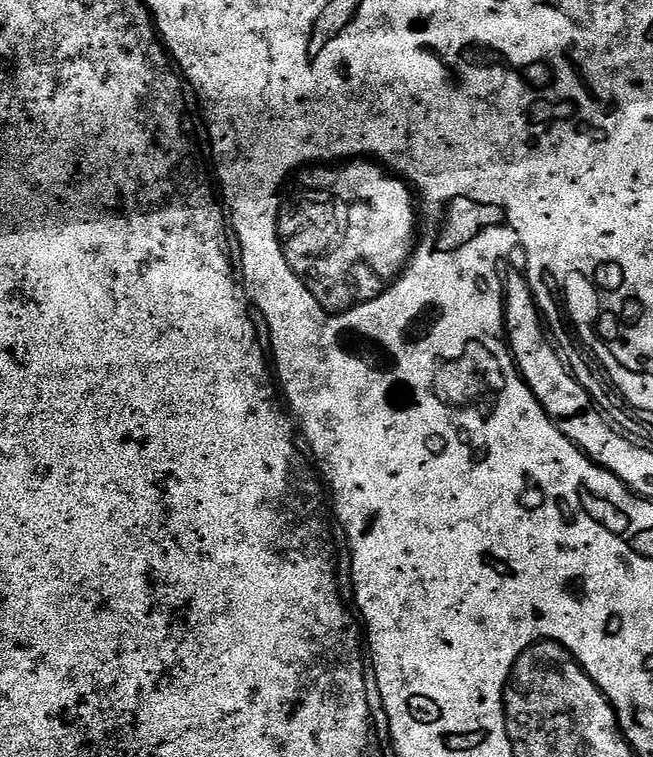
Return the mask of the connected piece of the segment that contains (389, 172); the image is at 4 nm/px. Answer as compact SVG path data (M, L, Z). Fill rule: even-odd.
M335 150L313 152L306 158L301 158L297 164L292 164L292 168L288 168L288 172L284 172L284 177L280 179L280 184L276 188L276 248L280 248L281 254L286 258L286 262L290 266L290 275L296 276L296 284L300 284L300 288L304 288L304 292L308 292L312 296L312 300L316 300L316 308L320 308L324 320L340 320L340 316L360 312L360 308L368 308L368 304L376 304L376 300L384 300L384 296L388 296L388 292L393 292L396 284L400 284L400 280L404 280L404 276L408 276L408 268L412 268L412 260L416 260L416 252L420 252L420 248L424 245L424 235L426 235L424 224L428 224L428 211L424 208L424 196L420 183L412 180L412 176L408 176L408 172L396 168L396 164L392 164L392 160L384 160L384 156L376 156L376 152L348 152L348 156L340 156Z

